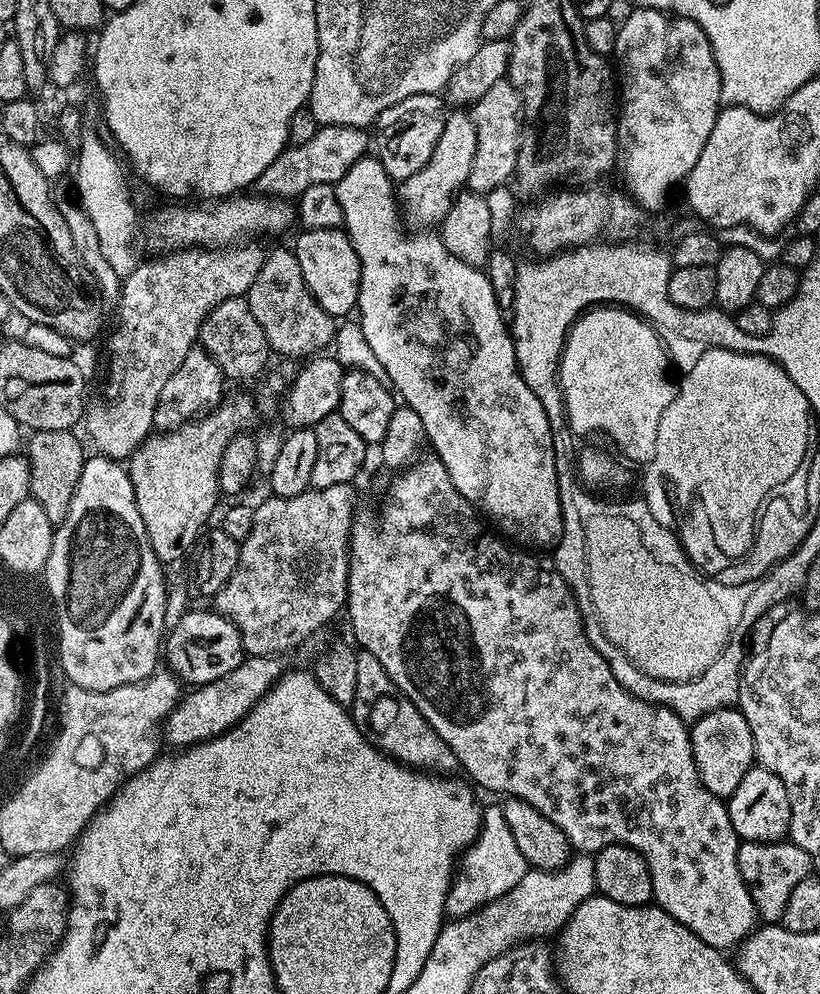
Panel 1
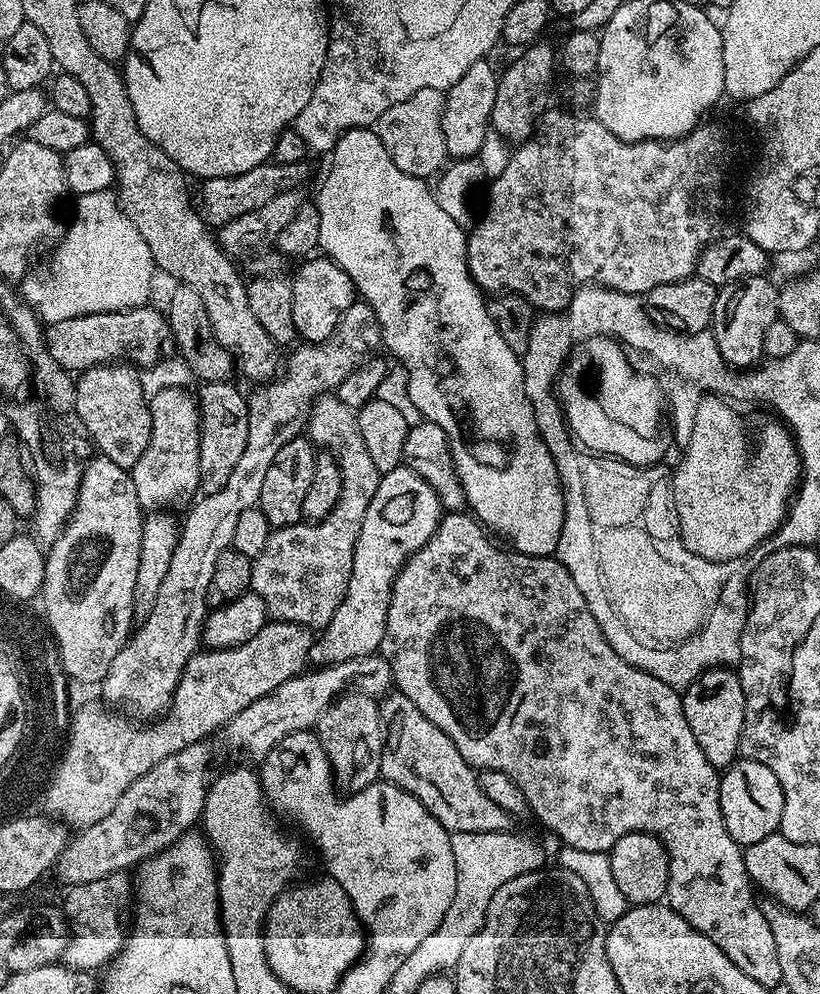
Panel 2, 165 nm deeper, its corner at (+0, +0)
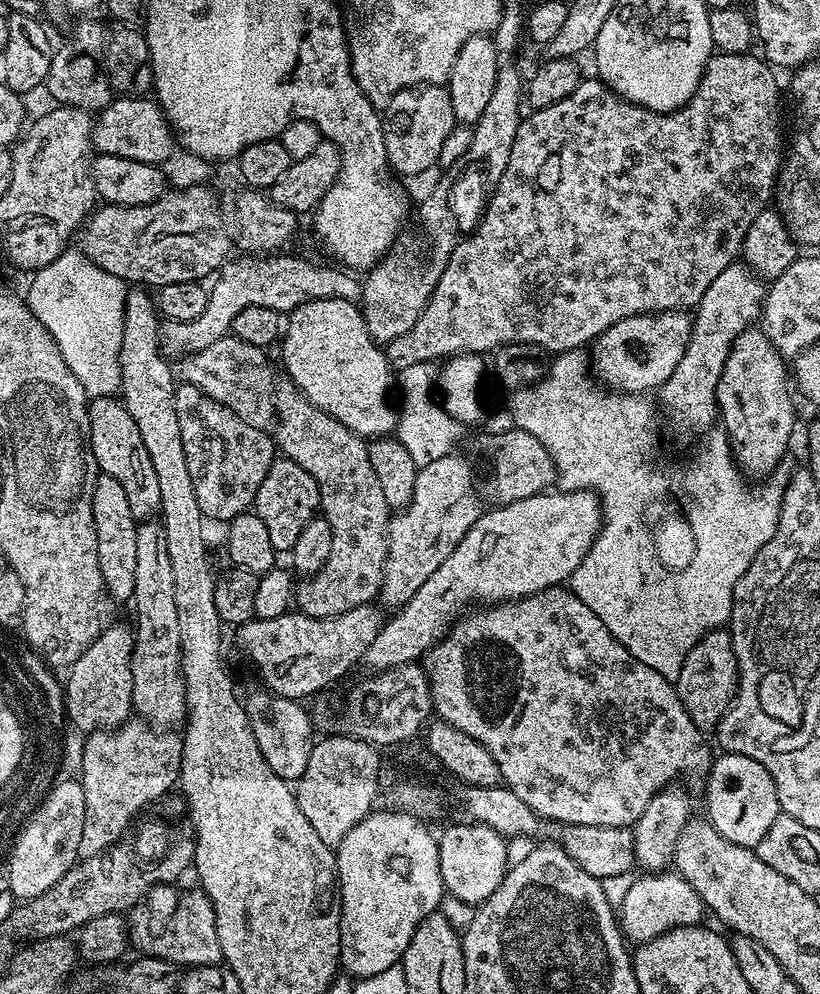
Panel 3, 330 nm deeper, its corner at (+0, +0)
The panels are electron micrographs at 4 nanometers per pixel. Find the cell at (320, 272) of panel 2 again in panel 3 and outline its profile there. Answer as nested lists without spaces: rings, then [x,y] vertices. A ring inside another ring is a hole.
[[[318,298],[298,306],[293,312],[287,313],[279,348],[284,355],[284,368],[293,380],[289,381],[296,391],[318,406],[318,410],[338,418],[342,426],[361,438],[379,438],[395,433],[398,408],[394,403],[394,369],[387,351],[366,330],[361,309],[353,301]]]

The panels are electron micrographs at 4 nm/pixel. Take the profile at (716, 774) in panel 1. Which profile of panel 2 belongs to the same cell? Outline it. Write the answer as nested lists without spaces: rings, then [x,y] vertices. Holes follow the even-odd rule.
[[[731,667],[711,668],[683,689],[682,699],[686,722],[690,722],[691,733],[710,766],[717,770],[731,768],[740,756],[740,739],[746,722],[746,694],[742,690],[739,671]]]

